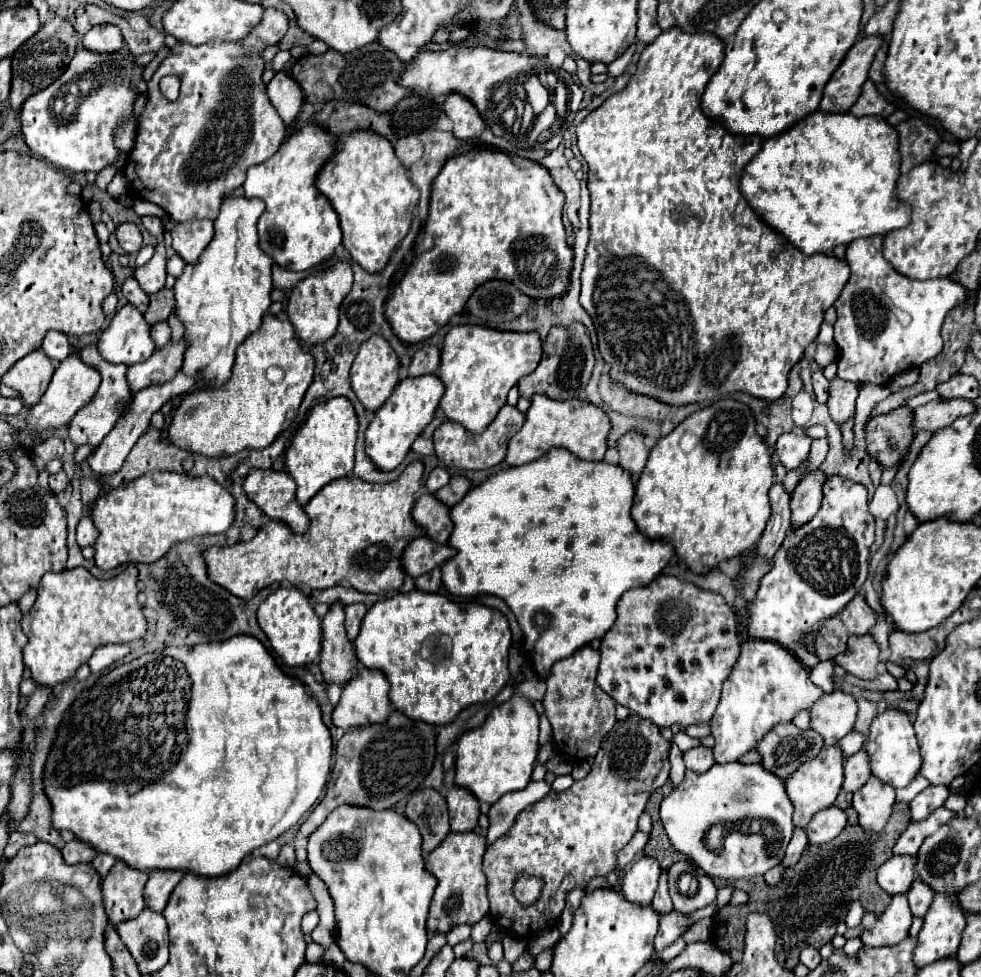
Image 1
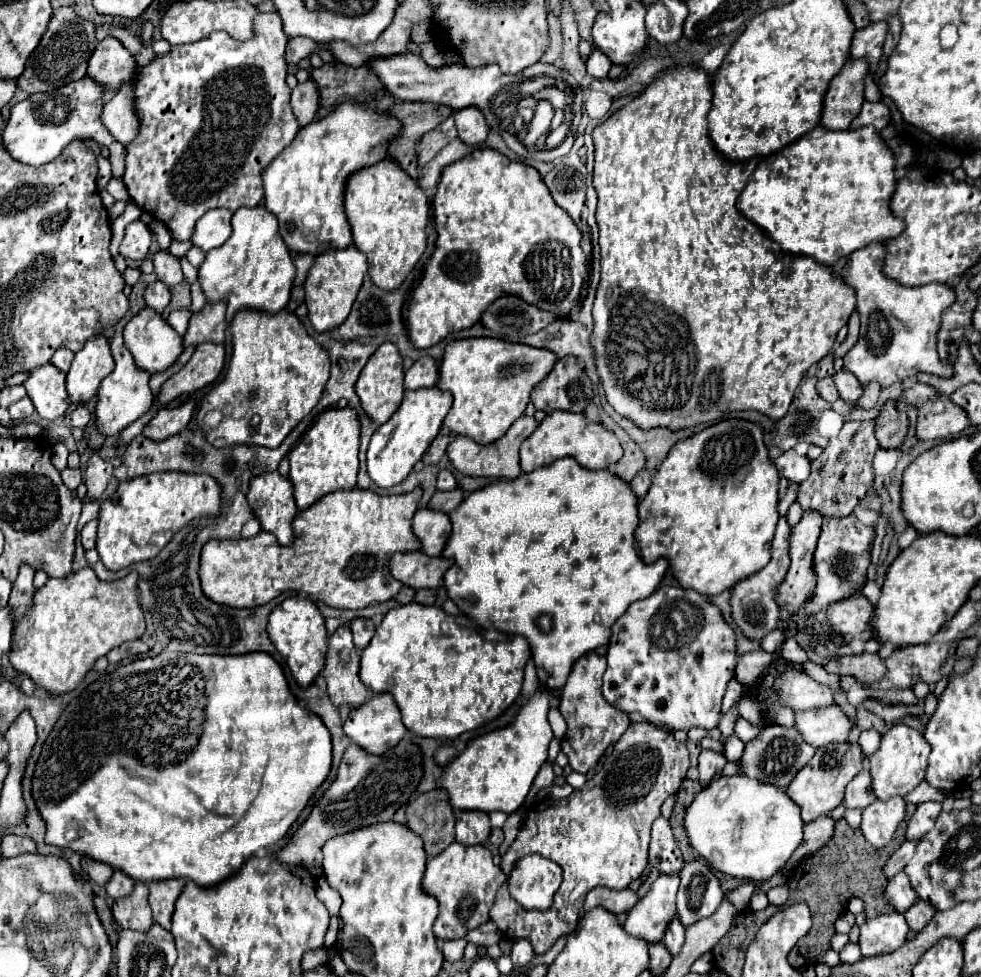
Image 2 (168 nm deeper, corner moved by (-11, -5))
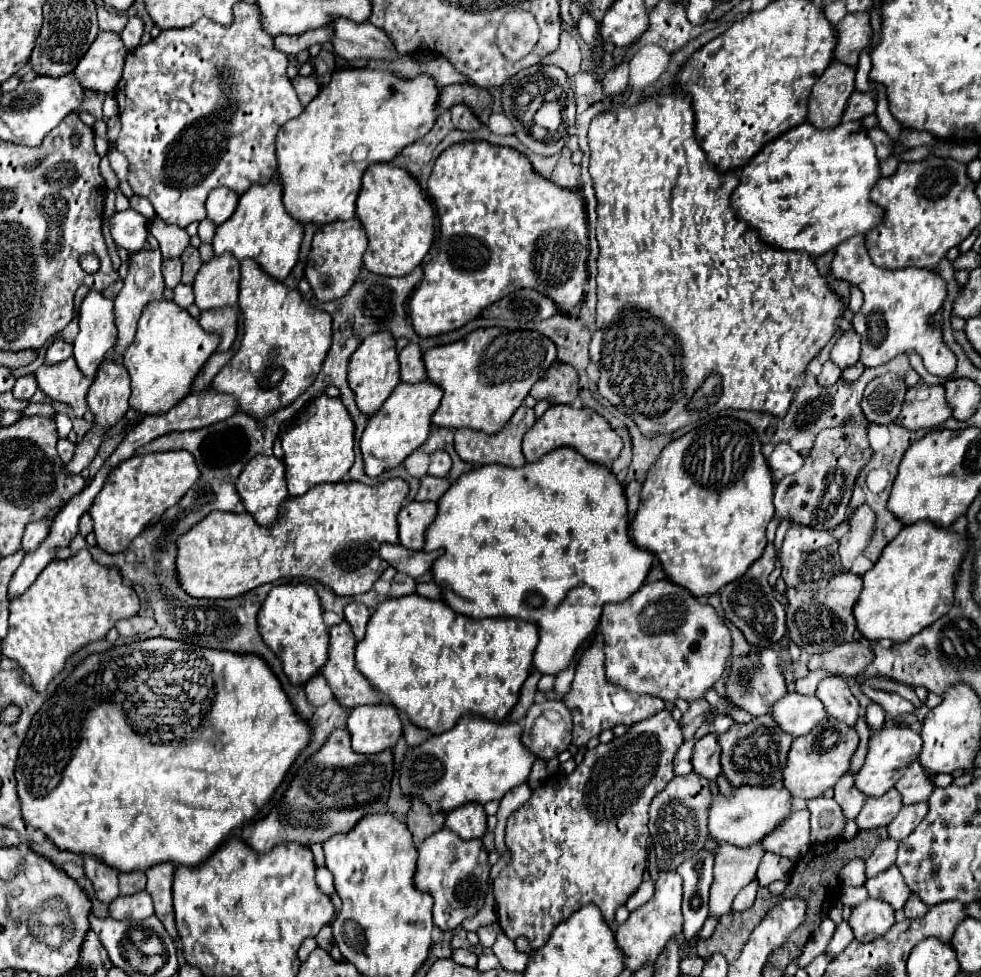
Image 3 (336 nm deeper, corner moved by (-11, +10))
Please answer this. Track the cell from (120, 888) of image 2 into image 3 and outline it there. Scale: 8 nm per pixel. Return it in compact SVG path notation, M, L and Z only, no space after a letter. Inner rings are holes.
M132 871L132 873L118 873L120 877L120 893L132 895L146 887L146 875L144 871Z

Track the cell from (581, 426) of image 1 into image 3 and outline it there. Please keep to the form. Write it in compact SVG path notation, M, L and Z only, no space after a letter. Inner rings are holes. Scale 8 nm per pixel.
M552 405L540 419L536 419L534 427L530 429L530 433L524 435L524 439L522 439L522 453L524 453L526 461L538 461L548 451L564 447L564 445L574 447L588 461L612 467L612 461L618 457L618 453L622 449L622 439L610 427L610 423L602 415L592 411L592 409L572 407L572 405Z

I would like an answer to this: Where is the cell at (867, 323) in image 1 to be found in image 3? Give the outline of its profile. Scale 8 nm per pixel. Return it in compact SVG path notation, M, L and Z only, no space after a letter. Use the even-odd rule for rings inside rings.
M856 235L838 245L832 259L832 275L844 279L864 293L864 305L854 315L854 331L862 337L860 361L866 367L878 367L902 353L918 353L930 373L938 377L950 377L956 369L956 357L946 347L942 333L930 329L930 317L942 307L946 299L946 281L928 269L906 267L898 271L886 271L876 267L866 251L866 235Z

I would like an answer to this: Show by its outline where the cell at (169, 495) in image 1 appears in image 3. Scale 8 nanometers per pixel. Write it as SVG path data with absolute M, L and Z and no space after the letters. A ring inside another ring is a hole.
M164 451L164 453L148 453L134 455L122 461L110 473L110 479L96 495L90 515L94 519L94 533L98 547L110 555L122 553L144 529L156 525L162 513L176 505L186 491L196 483L200 471L192 453L186 451Z

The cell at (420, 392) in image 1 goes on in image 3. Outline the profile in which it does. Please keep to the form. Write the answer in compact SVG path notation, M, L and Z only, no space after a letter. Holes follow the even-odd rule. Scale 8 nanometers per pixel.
M420 381L420 383L398 383L392 395L384 401L378 413L374 413L368 419L368 425L360 439L360 449L364 457L364 471L370 477L378 477L384 471L390 471L398 467L414 449L418 449L428 433L430 433L430 417L440 405L442 389L434 385L432 381Z

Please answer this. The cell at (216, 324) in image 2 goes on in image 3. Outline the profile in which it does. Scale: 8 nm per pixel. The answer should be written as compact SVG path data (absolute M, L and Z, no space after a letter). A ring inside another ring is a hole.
M212 257L196 273L194 295L200 311L234 307L238 303L240 265L234 257Z

